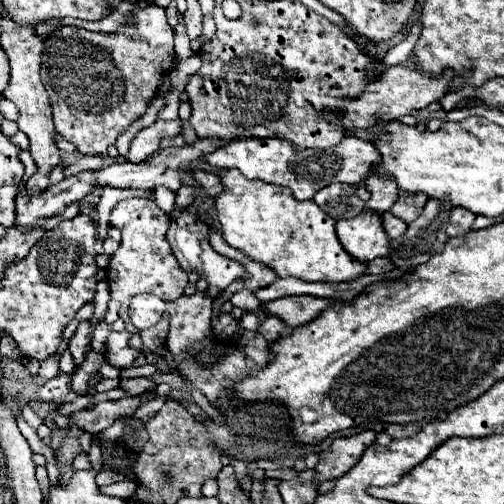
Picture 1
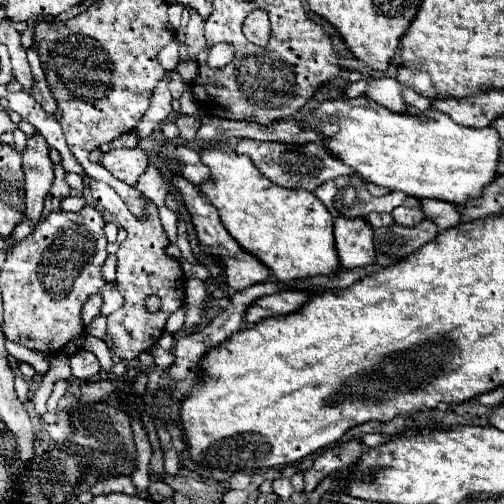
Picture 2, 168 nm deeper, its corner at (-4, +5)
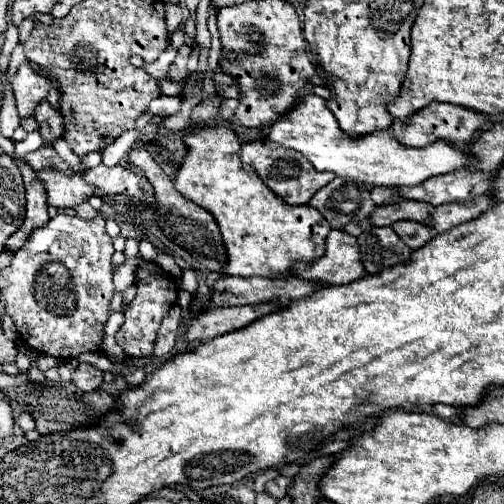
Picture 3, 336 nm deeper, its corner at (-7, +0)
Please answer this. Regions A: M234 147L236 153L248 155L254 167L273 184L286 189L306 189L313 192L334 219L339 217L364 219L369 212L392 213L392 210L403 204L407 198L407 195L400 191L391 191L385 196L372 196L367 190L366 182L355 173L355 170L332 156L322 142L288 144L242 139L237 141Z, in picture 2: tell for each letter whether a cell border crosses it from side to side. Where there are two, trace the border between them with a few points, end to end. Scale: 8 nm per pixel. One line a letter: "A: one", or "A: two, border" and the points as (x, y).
A: two, border (354, 173), (338, 175), (327, 179), (313, 192)

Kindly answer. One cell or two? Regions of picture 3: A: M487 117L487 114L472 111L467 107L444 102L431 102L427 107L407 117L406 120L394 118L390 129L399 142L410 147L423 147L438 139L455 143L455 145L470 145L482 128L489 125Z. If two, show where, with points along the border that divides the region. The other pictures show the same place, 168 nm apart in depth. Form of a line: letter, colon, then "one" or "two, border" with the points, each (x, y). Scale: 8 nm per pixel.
A: one

